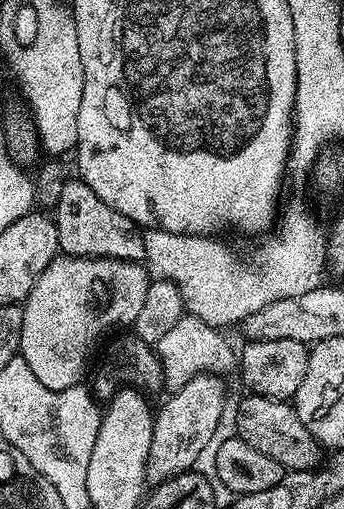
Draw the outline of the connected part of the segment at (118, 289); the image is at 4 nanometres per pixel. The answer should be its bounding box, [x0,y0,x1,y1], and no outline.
[19,255,150,391]

